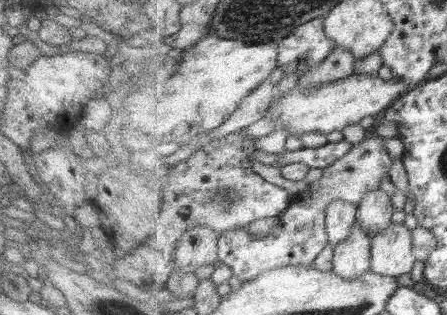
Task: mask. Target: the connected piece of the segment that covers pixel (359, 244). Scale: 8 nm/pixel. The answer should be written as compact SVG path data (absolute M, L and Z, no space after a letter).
M356 221L351 235L334 248L332 270L343 279L359 279L372 269L372 239Z

